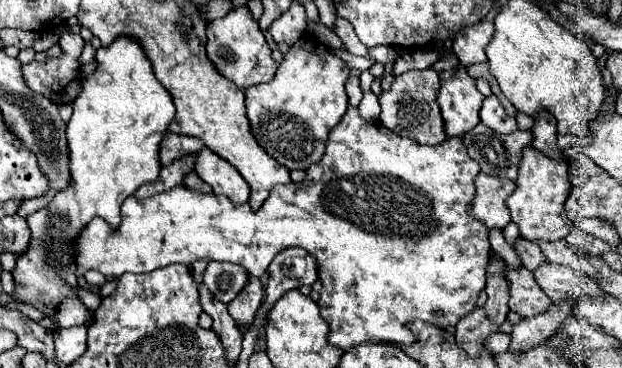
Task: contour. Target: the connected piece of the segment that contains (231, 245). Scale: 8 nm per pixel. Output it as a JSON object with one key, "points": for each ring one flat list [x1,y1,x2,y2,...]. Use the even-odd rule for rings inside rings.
{"points":[[349,107,347,113,343,115,343,119,339,121,339,125,329,133,327,139,327,147,325,147,325,155,323,159,315,165,309,167,305,181,301,183,289,183,289,185,275,185,271,195,267,197,267,201,261,205,259,211,251,211,249,203,245,205,235,205,231,203,227,197,217,197,217,195,205,195,205,193,197,193,187,189,185,185,179,185,171,191,165,193,157,193,153,197,147,199,135,199,129,197,125,199,125,203,121,205,121,225,117,231,109,231,107,223,99,217,95,217,79,235,77,239,77,277,81,279,83,273,87,269,95,269,103,275,109,277,119,277,123,273,149,273,153,269,159,267,167,267,171,263,183,263,183,265,191,265,197,259,217,259,217,261,231,261,237,263,241,267,245,267,249,273,253,273,255,277,263,277,263,271,267,271,269,263,273,261,273,257,283,251,283,247,303,247,305,251,313,253,313,257,317,259,317,267,319,267,319,279,323,283,321,289,321,297,317,301,321,315,327,319,331,333,329,333,329,343,341,349,351,349,357,347,361,343,377,343,377,341,393,341,393,343,403,343,409,345,415,341,415,335,405,327,407,321,415,321,415,319,423,319,429,323,439,323,439,327,449,327,449,325,457,325,459,319,463,319,469,311,473,311,477,305,477,297,479,293,485,289,485,269,487,269,487,261,489,261,489,251,491,251,491,243,489,243,489,229,485,235,485,225,481,225,477,219,473,219,467,209,469,203,475,195,475,185,473,179,479,173,479,165,477,161,473,161,467,155,465,145,461,143,461,139,453,137,453,139,445,139,439,145,419,145,413,139,405,139,399,137,393,131,387,131,381,123,369,123,365,121,359,111,355,107]]}

